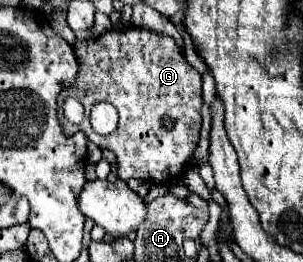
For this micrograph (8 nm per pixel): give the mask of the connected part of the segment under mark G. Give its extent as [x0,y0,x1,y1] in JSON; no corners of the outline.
[57,29,203,185]

